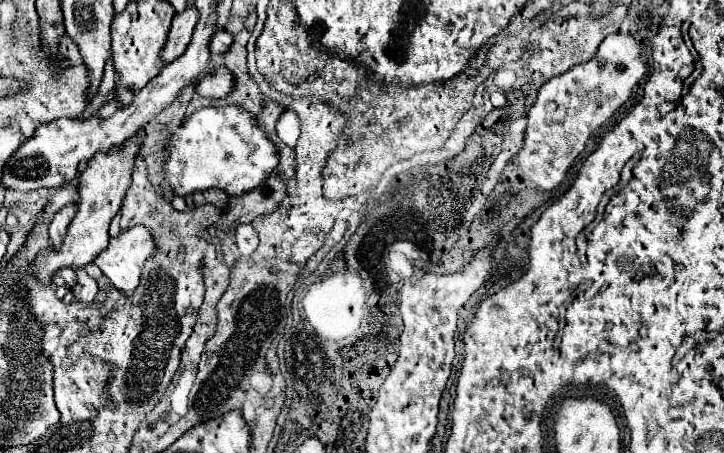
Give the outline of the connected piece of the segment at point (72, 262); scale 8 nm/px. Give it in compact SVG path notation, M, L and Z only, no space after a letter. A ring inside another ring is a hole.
M131 136L127 138L121 146L115 146L113 150L107 150L105 154L97 154L89 160L89 166L85 172L81 172L79 176L79 202L77 202L77 214L73 218L73 222L69 224L67 236L63 240L61 250L45 250L41 256L37 256L37 260L33 262L33 270L37 274L37 278L43 284L49 284L53 274L67 266L67 268L83 268L89 262L93 262L93 258L99 254L99 250L105 250L107 242L109 242L109 224L113 220L113 216L119 212L123 196L131 184L131 170L133 170L133 162L137 152L143 146L143 138L141 136Z

